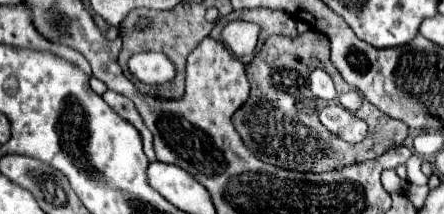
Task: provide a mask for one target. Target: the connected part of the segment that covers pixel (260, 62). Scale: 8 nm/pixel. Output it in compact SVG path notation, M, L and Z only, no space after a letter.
M309 29L297 35L295 39L283 35L269 37L263 49L247 65L251 95L245 105L233 115L233 125L241 135L243 143L249 147L249 151L253 151L253 155L281 169L321 173L377 159L383 153L403 145L409 135L409 127L401 121L389 119L385 113L377 111L377 107L373 107L369 101L363 101L363 109L355 111L355 115L369 125L369 135L363 143L353 145L333 135L319 121L319 111L327 103L317 99L309 89L309 75L317 67L325 69L331 75L337 91L353 89L341 79L341 73L329 61L329 39L315 29Z

